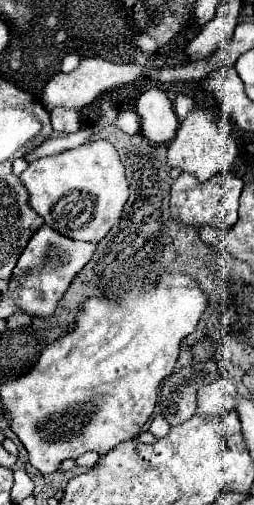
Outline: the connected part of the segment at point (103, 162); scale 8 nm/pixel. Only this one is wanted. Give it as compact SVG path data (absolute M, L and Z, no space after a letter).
M93 141L59 155L31 161L21 173L29 191L29 205L45 219L45 225L77 241L101 241L119 221L129 197L125 167L109 141Z

